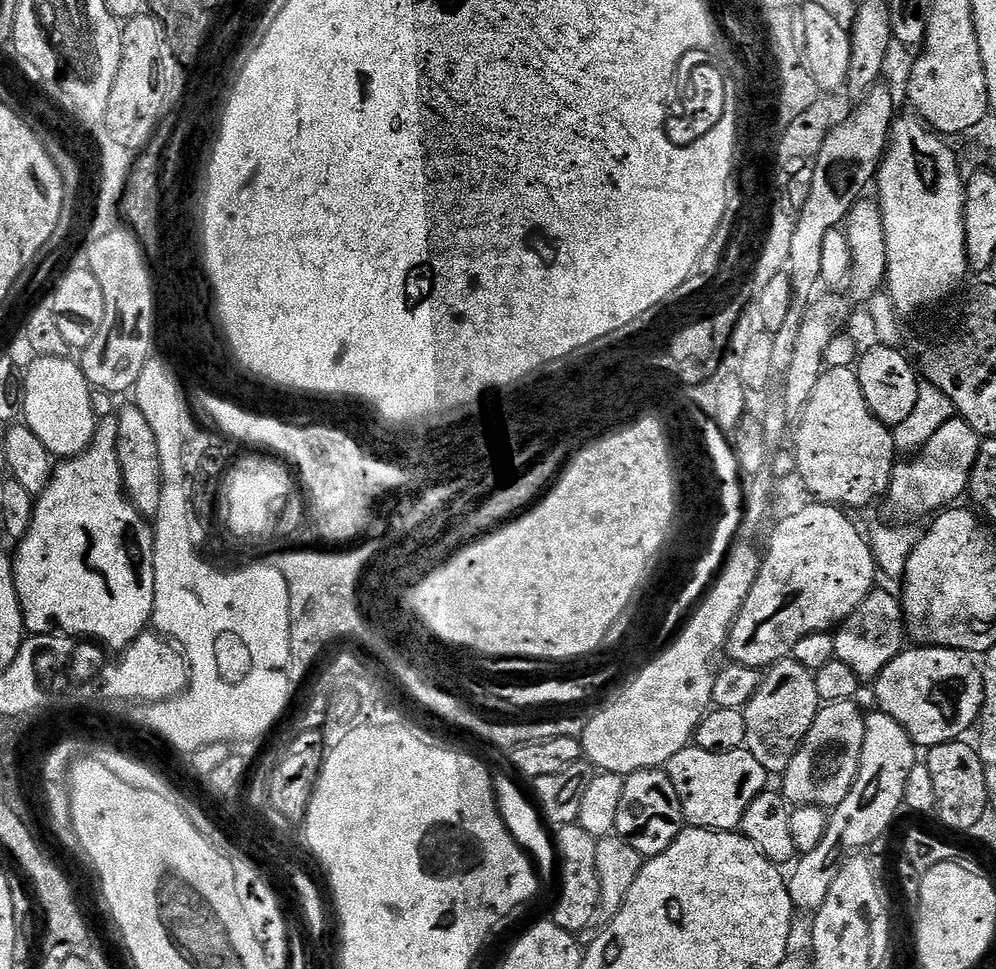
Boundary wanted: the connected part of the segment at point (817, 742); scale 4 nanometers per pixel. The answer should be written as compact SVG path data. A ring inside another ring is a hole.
M854 700L824 704L810 726L810 734L794 754L790 766L782 774L782 795L792 806L818 806L825 810L836 808L850 794L858 778L862 762L865 713Z

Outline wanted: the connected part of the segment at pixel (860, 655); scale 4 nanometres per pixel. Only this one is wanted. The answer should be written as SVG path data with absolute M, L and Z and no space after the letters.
M883 586L877 587L858 605L854 614L850 614L848 619L835 629L834 635L836 637L836 659L846 662L846 666L850 666L850 670L854 670L854 674L858 674L861 681L875 681L876 677L880 675L880 671L906 647L904 612L897 593L895 591L894 593L887 592Z

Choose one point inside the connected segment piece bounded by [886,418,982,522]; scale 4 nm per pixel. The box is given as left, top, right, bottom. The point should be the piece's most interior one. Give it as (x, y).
(930, 481)

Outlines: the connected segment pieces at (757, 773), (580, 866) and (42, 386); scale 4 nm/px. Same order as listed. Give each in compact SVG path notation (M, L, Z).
M695 746L679 750L668 760L666 771L674 790L678 790L678 802L682 802L682 814L691 827L715 832L734 832L739 829L746 814L746 806L769 787L770 773L750 754L747 748L729 752L707 752Z
M578 822L559 825L555 831L554 847L558 857L558 873L560 872L560 901L556 904L554 923L562 930L580 934L583 928L591 926L592 919L600 912L597 837L586 834L586 830L582 830Z
M38 356L31 362L33 364L29 366L28 372L26 368L22 376L24 382L23 423L27 424L30 430L34 430L34 434L38 434L42 446L46 446L46 450L51 452L53 457L67 458L82 454L92 444L98 421L92 405L93 389L84 377L81 365L68 356Z

